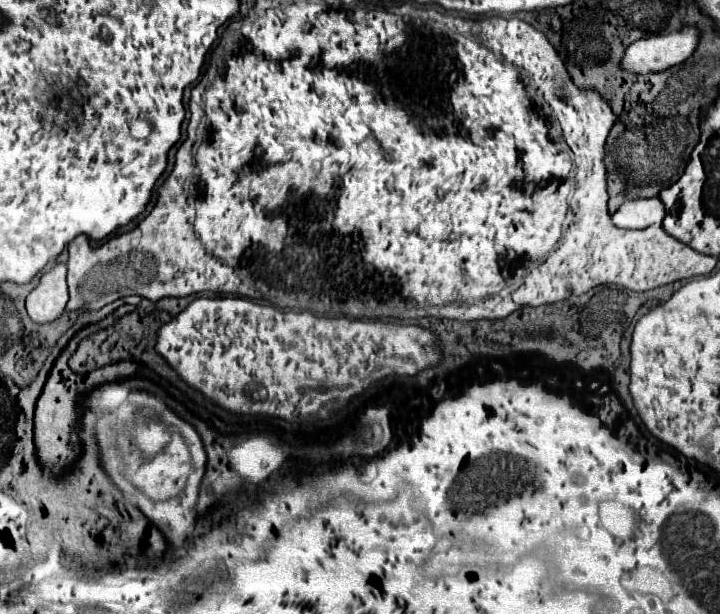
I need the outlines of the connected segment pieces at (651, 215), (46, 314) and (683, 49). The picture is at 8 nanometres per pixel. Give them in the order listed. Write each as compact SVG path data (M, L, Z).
M659 197L655 199L635 199L631 203L623 203L613 215L611 221L615 227L623 229L645 229L653 223L661 223L665 217L665 207Z
M55 265L47 271L39 285L27 297L27 313L35 323L51 323L65 313L67 305L67 283L65 265Z
M695 27L679 29L669 35L657 35L631 43L621 59L621 71L629 75L651 75L683 63L699 41Z

